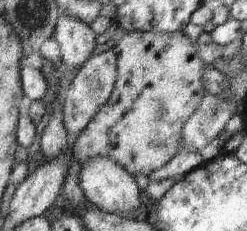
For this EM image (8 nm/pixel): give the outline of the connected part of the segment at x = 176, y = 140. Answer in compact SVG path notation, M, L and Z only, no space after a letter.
M130 31L112 49L117 56L117 79L112 94L76 136L71 146L73 158L82 164L96 155L102 155L110 157L133 177L137 174L149 176L184 151L181 145L182 127L201 105L206 94L202 73L208 64L198 57L195 46L183 31L172 34Z

